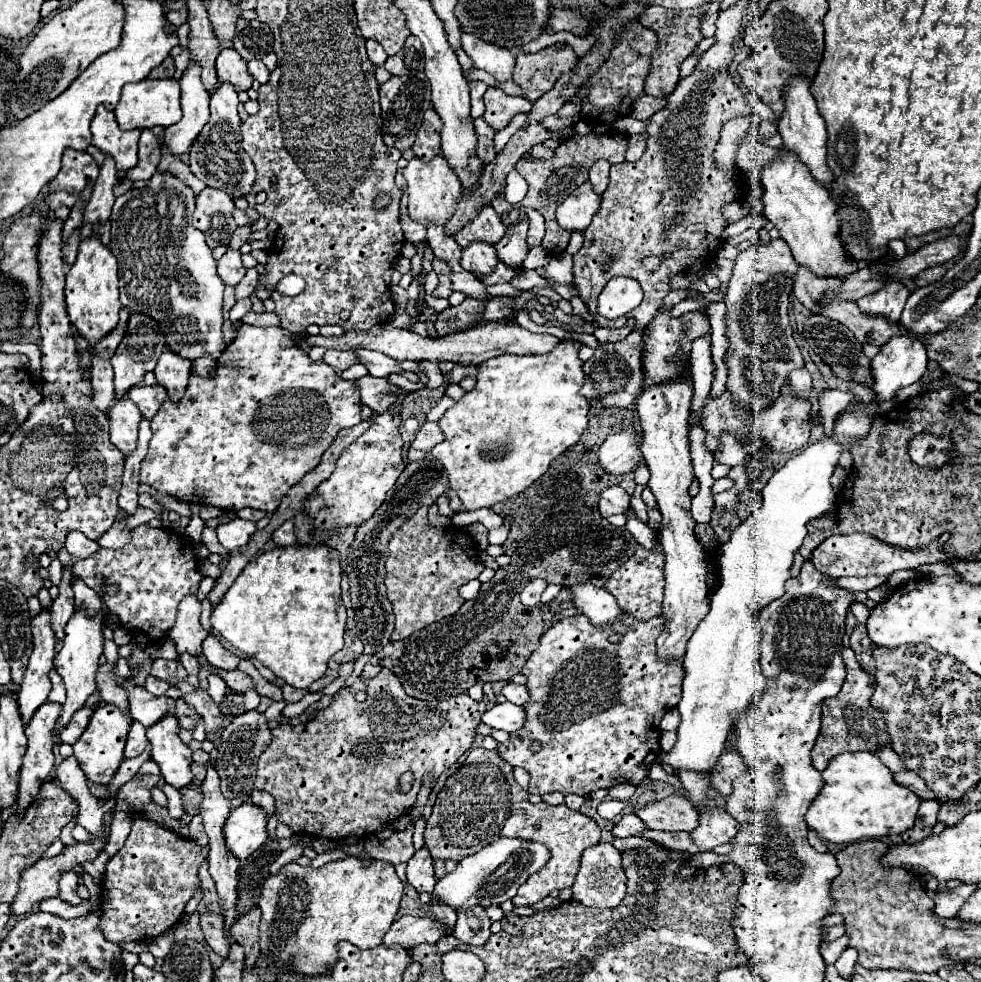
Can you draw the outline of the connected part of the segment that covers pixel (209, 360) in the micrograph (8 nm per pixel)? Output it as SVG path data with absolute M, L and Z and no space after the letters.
M208 354L208 356L202 356L198 358L194 364L192 364L192 370L200 376L212 376L214 374L214 366L216 366L216 360Z

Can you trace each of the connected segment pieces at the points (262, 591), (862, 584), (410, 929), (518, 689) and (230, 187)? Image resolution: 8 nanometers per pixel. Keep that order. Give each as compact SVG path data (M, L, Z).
M288 546L272 548L242 570L230 590L222 596L220 604L212 610L210 624L238 652L260 660L278 678L294 688L308 688L324 672L328 660L344 646L346 610L340 604L340 554L328 546Z
M842 576L836 580L836 584L844 590L850 592L868 592L876 586L882 586L886 582L886 576L864 576L864 578L850 578L850 576Z
M402 916L396 922L392 922L390 930L386 932L384 946L404 946L412 948L422 942L438 942L444 936L444 926L434 922L432 918L414 918L414 916Z
M508 682L502 688L502 694L506 696L508 702L518 704L518 706L522 706L524 702L528 702L528 688L526 686L520 686L520 684L514 684L514 682Z
M218 82L216 90L210 92L210 120L198 134L190 150L190 170L206 184L228 192L232 198L246 196L254 184L256 170L250 156L242 148L240 138L240 116L238 116L238 94L232 86Z

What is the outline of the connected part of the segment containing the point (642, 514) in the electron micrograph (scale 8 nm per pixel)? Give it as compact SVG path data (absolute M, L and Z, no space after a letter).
M636 485L633 496L630 501L630 506L634 510L634 514L643 522L648 520L649 509L641 499L641 493L645 489L645 485Z

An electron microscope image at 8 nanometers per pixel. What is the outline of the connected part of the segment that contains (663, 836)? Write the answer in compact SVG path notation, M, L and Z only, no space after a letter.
M647 830L637 836L653 840L671 850L686 851L692 855L700 853L700 849L692 842L687 832Z

